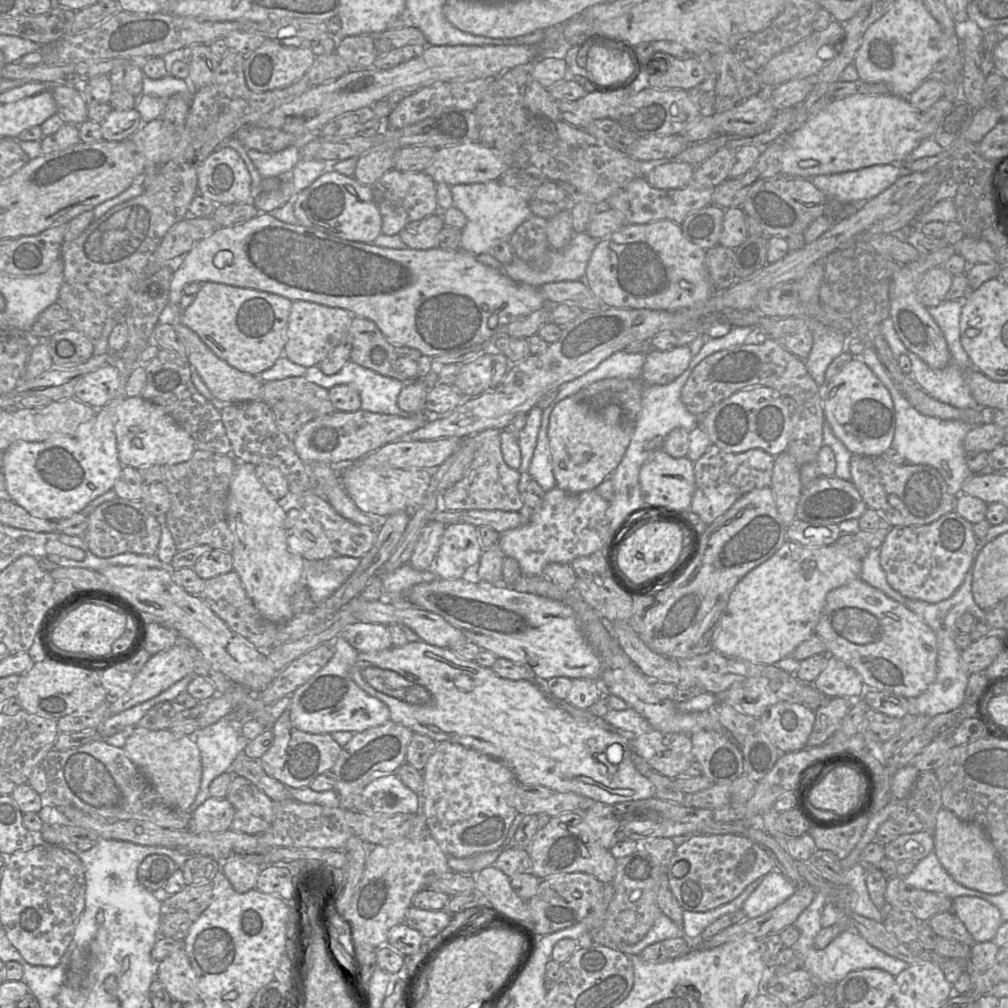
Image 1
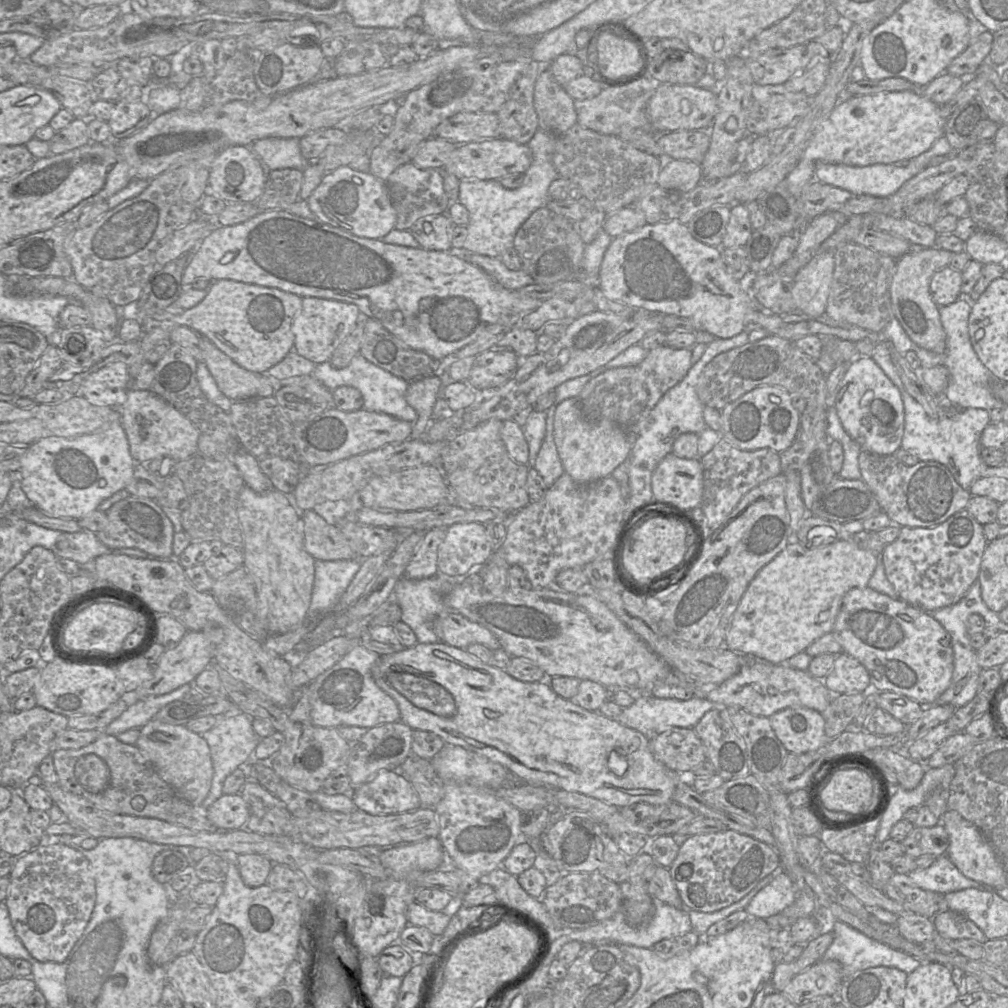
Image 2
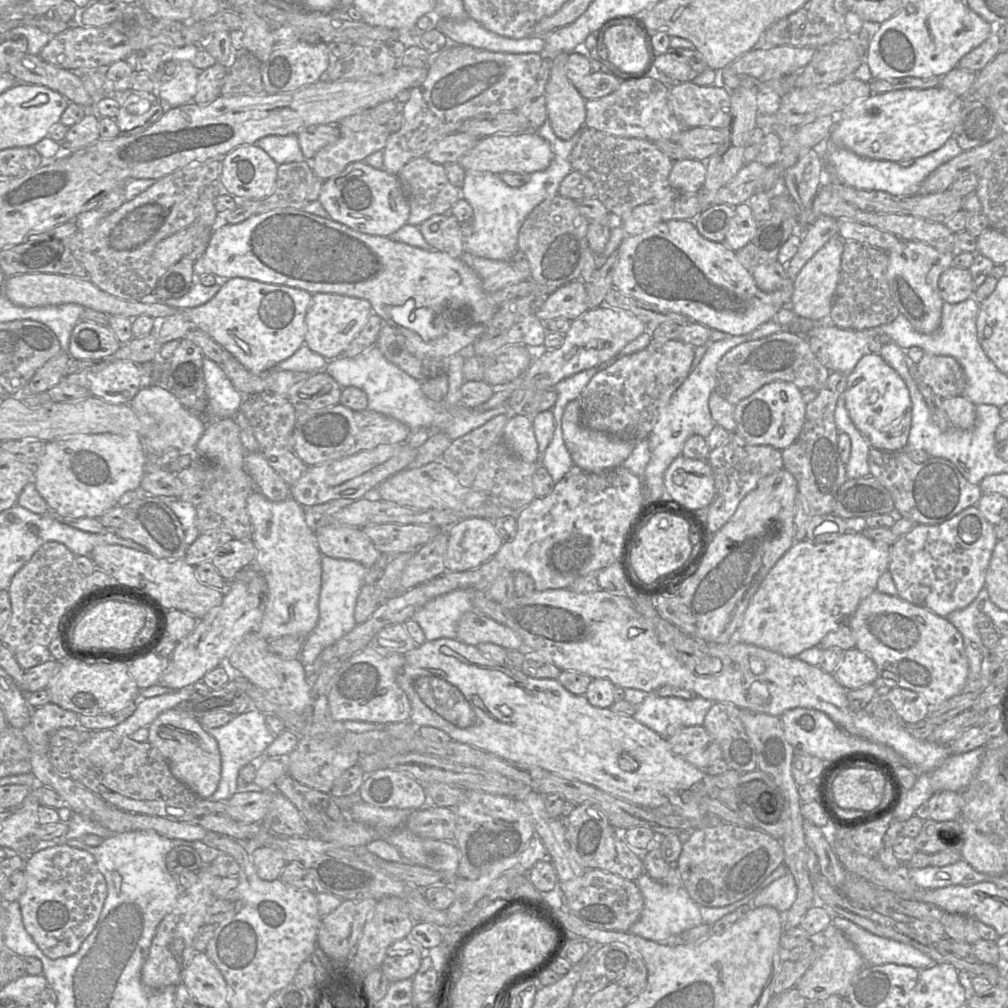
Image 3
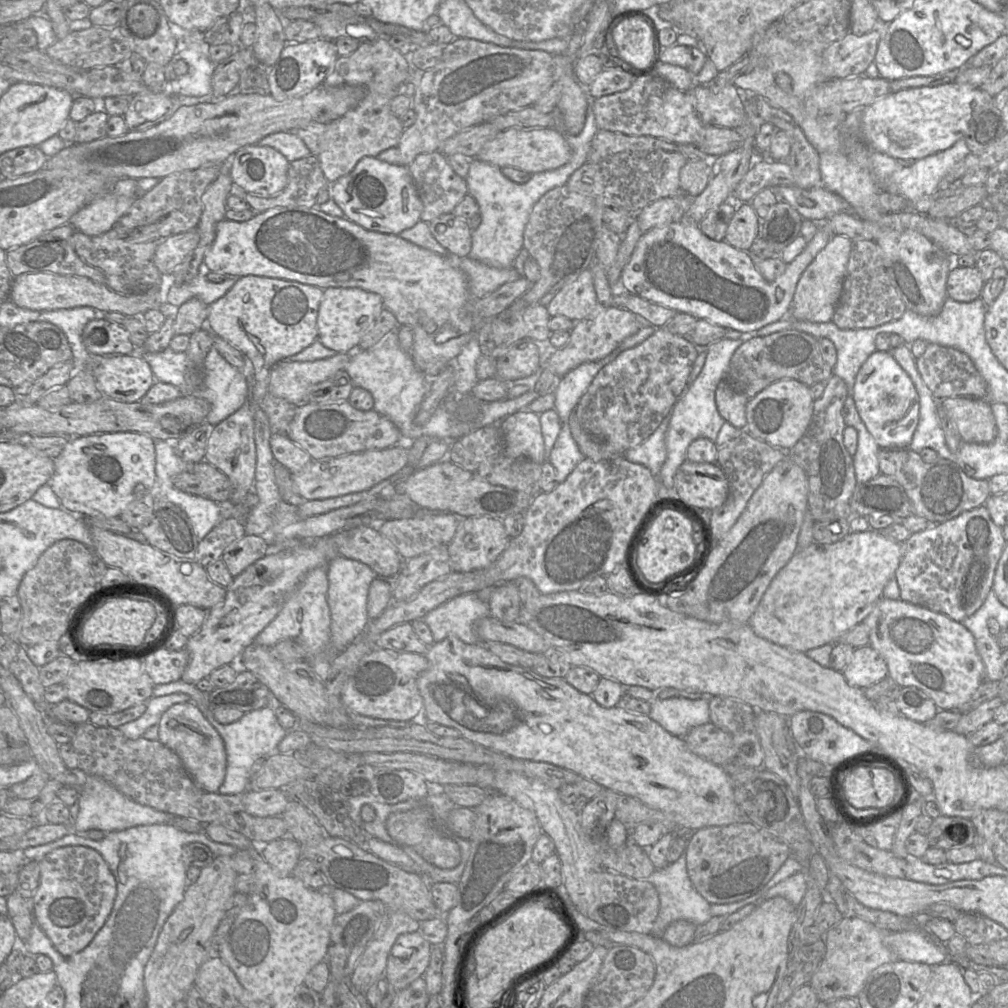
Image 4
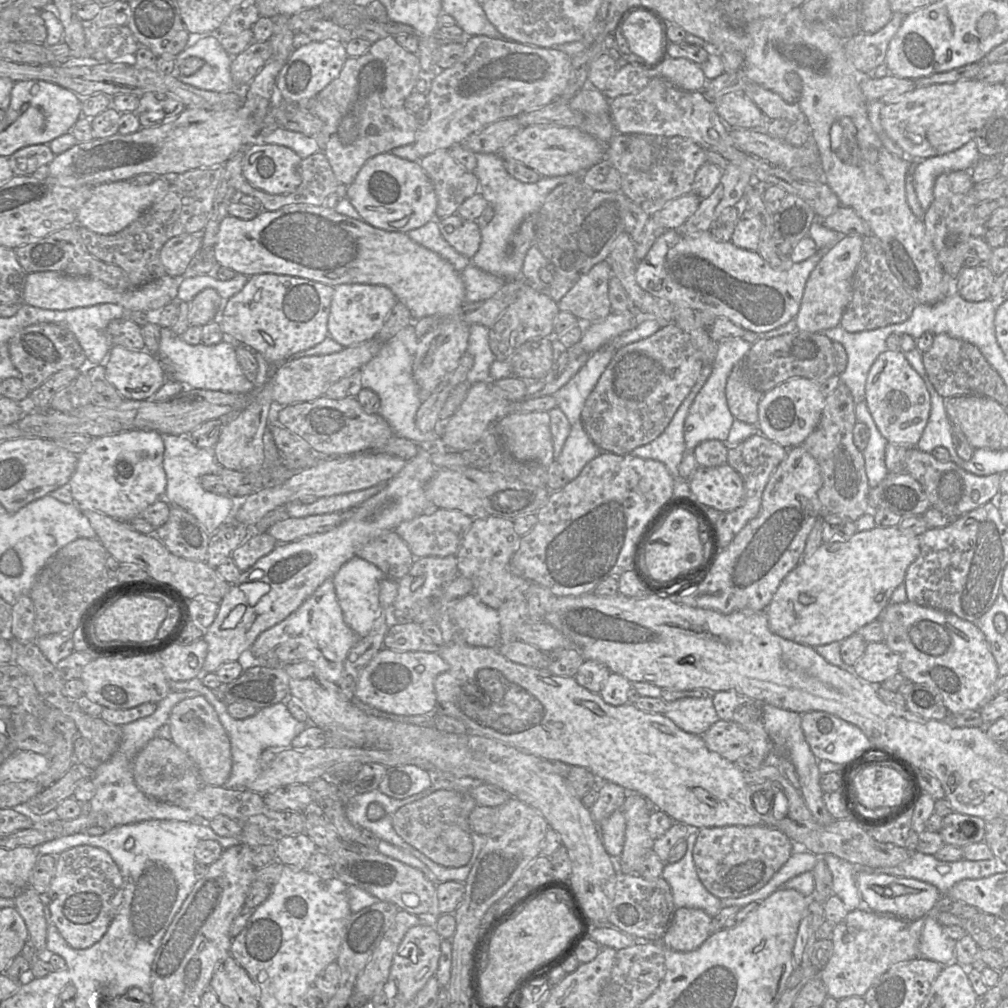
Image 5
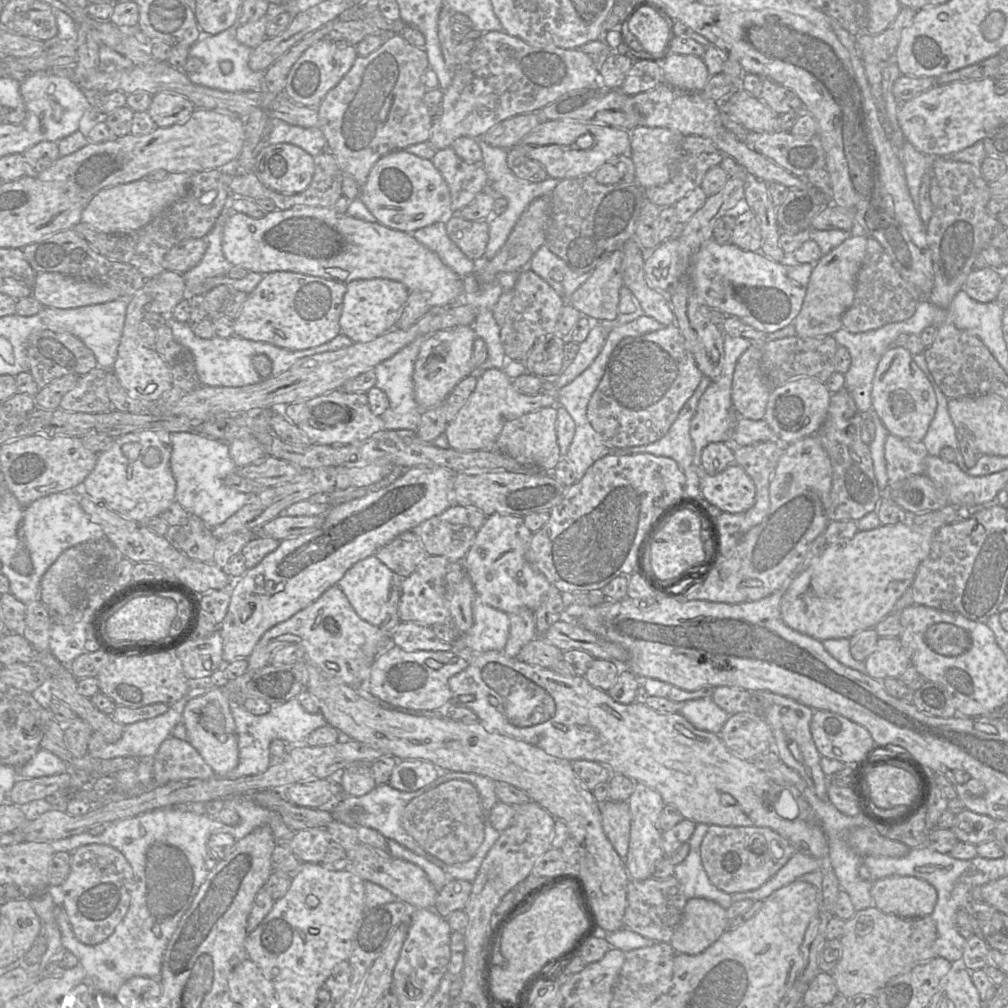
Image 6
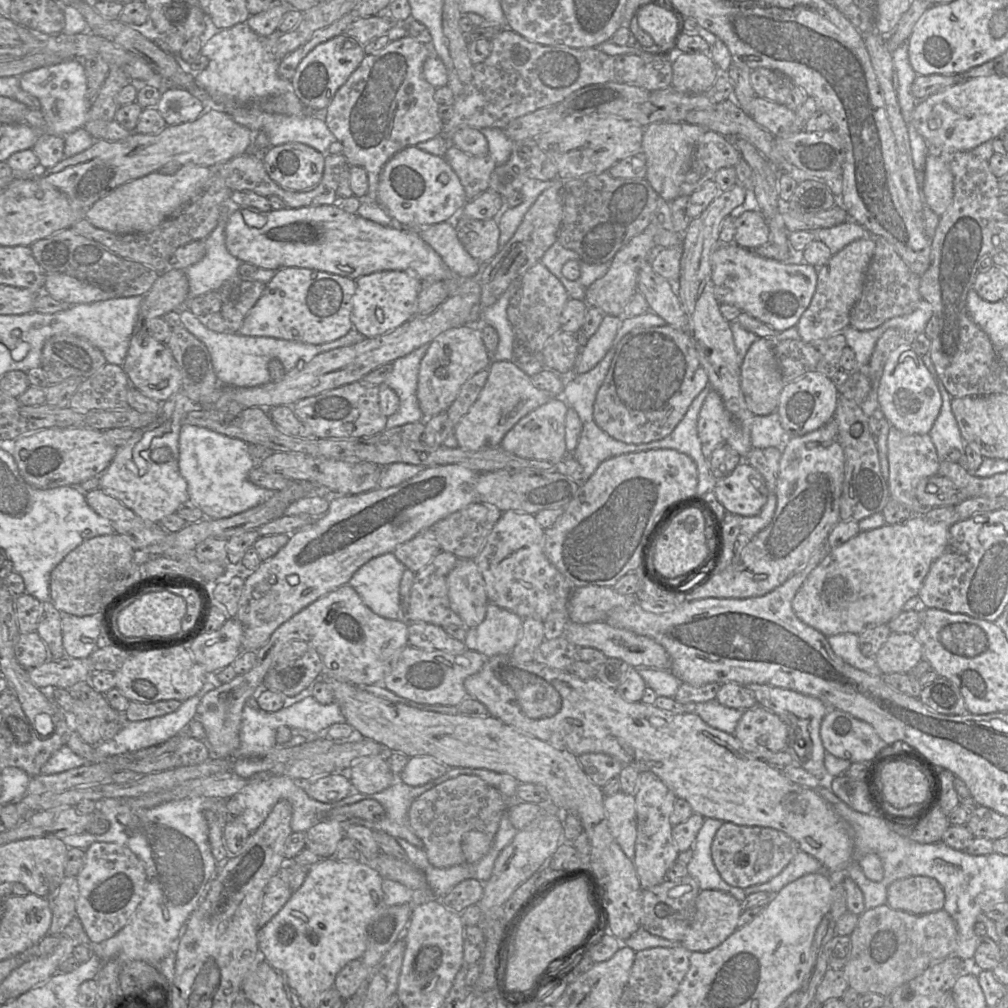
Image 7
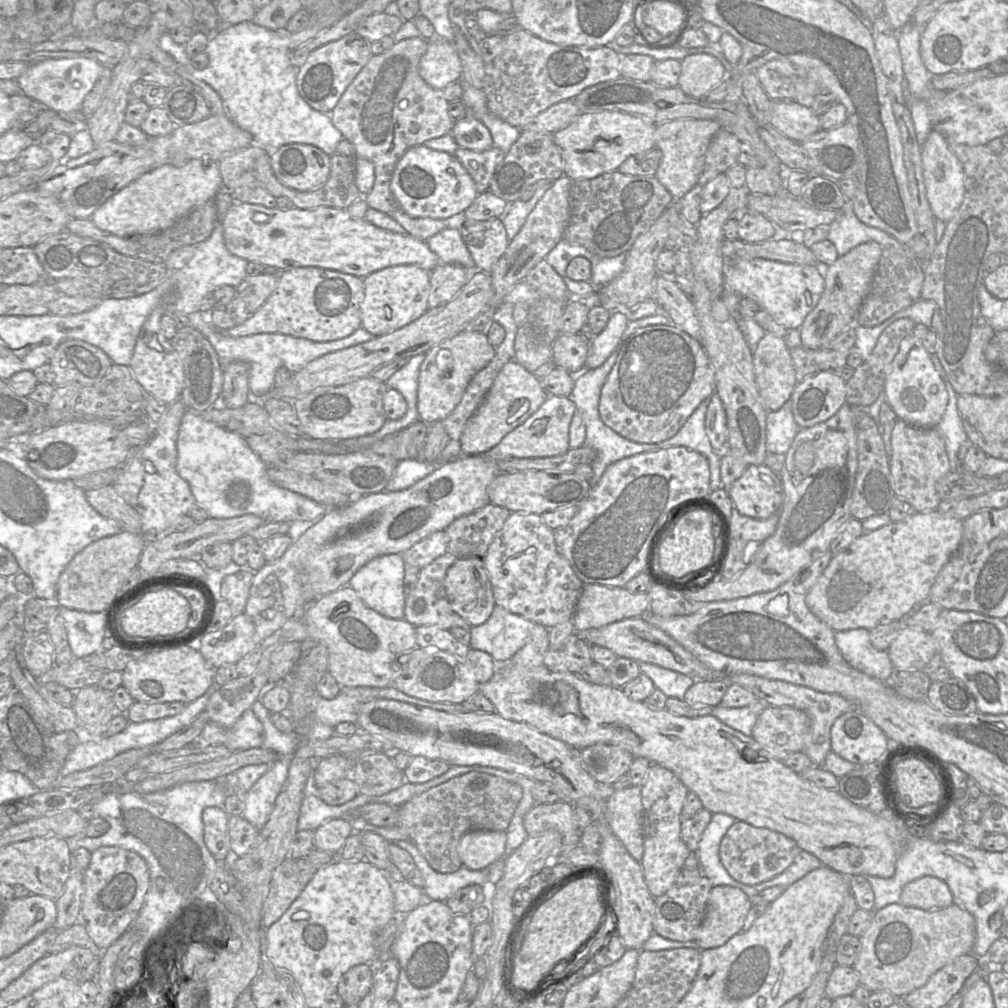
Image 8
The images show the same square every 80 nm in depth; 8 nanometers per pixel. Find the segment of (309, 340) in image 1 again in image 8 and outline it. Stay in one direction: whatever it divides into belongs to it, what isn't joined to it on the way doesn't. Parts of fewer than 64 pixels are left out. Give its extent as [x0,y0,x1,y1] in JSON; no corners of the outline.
[361,265,431,338]

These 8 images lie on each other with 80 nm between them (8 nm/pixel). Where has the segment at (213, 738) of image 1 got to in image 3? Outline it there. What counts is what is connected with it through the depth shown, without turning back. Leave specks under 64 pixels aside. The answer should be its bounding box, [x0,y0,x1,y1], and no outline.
[208,709,277,801]

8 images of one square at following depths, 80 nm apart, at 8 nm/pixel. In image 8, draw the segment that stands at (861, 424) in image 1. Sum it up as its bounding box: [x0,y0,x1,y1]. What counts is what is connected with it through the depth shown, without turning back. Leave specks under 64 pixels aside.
[884,335,949,428]

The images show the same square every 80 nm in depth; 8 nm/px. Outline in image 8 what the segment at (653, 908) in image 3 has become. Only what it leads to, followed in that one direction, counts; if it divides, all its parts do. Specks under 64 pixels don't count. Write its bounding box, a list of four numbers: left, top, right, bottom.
[696,813,754,899]

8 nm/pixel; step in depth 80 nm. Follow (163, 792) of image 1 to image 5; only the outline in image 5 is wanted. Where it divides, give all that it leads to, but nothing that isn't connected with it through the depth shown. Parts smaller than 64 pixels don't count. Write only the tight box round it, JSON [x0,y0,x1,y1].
[167,695,232,786]

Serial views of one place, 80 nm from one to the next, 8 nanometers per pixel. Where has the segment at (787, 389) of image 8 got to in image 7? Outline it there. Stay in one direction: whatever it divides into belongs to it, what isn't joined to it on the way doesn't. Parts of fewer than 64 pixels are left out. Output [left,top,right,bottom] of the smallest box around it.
[741,338,785,416]

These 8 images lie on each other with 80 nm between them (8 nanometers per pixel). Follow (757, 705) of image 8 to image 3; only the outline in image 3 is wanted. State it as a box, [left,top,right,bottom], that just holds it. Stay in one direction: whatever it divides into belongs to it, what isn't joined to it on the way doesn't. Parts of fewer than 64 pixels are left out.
[633,693,714,737]

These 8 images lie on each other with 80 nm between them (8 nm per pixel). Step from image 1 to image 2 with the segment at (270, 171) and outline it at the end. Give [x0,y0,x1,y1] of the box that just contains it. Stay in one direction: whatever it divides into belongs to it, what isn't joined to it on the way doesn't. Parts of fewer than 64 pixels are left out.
[250,138,310,171]

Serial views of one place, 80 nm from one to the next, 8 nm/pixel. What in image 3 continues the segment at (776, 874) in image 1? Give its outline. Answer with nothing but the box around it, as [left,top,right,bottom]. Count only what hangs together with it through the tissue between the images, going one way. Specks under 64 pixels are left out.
[749,872,796,914]

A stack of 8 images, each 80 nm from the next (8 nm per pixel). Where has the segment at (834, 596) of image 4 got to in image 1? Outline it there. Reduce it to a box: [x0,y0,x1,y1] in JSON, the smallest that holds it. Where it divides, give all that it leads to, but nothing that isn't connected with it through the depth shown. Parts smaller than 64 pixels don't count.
[713,540,861,665]

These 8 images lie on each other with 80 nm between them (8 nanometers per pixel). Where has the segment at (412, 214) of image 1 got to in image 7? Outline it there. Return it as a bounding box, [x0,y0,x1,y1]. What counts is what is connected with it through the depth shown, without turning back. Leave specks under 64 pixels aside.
[443,146,497,201]

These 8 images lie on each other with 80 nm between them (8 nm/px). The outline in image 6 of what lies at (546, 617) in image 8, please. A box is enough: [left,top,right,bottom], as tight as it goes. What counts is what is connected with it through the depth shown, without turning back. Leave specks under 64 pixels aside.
[461,514,552,614]

